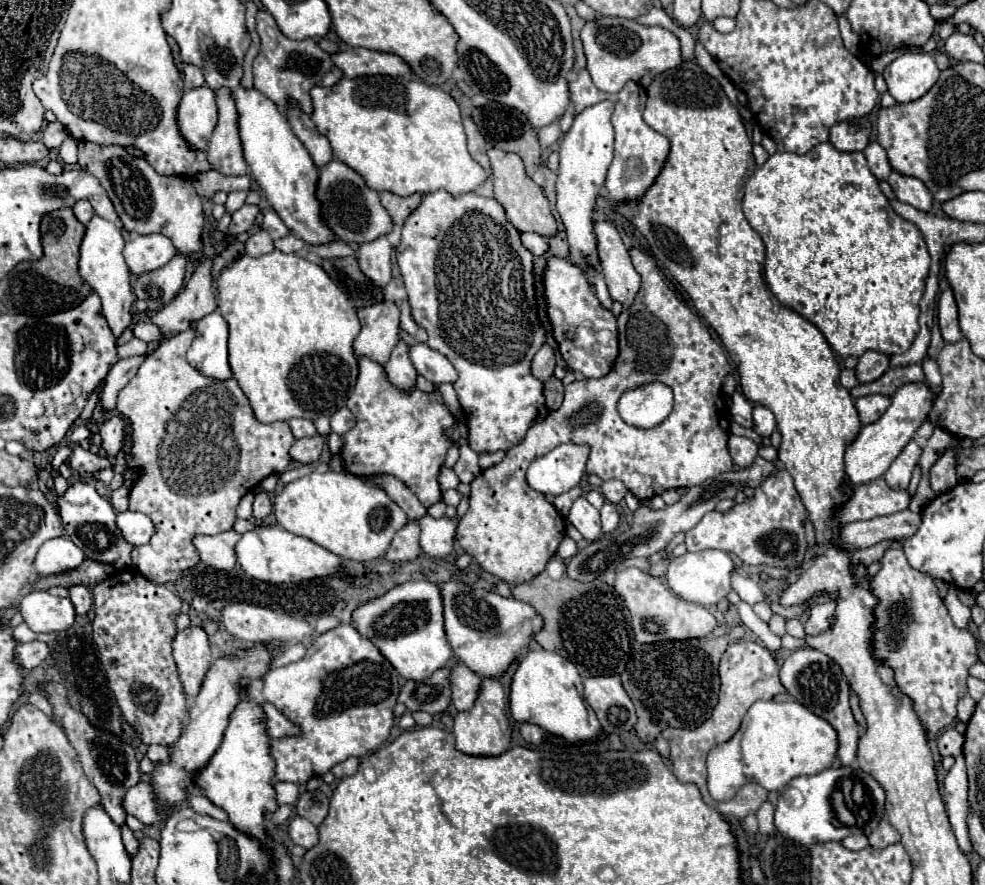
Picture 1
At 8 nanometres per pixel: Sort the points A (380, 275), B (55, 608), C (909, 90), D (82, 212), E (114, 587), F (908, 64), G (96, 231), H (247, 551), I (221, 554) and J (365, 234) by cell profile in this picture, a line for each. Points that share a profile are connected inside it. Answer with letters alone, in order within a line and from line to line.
A
B
C F
D
E
G
H
I
J

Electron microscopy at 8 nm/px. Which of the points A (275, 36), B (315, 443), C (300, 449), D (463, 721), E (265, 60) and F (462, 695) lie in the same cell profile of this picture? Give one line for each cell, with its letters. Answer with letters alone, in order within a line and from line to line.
A E
B C
D
F

